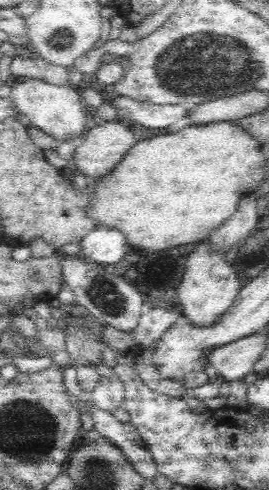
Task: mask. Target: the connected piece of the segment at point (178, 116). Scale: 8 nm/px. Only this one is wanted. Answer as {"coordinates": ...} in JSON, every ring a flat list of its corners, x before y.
{"coordinates":[[120,96,114,101,119,118,132,118,136,124,146,128,168,128,168,126,192,126,190,107,183,104,148,104]]}

